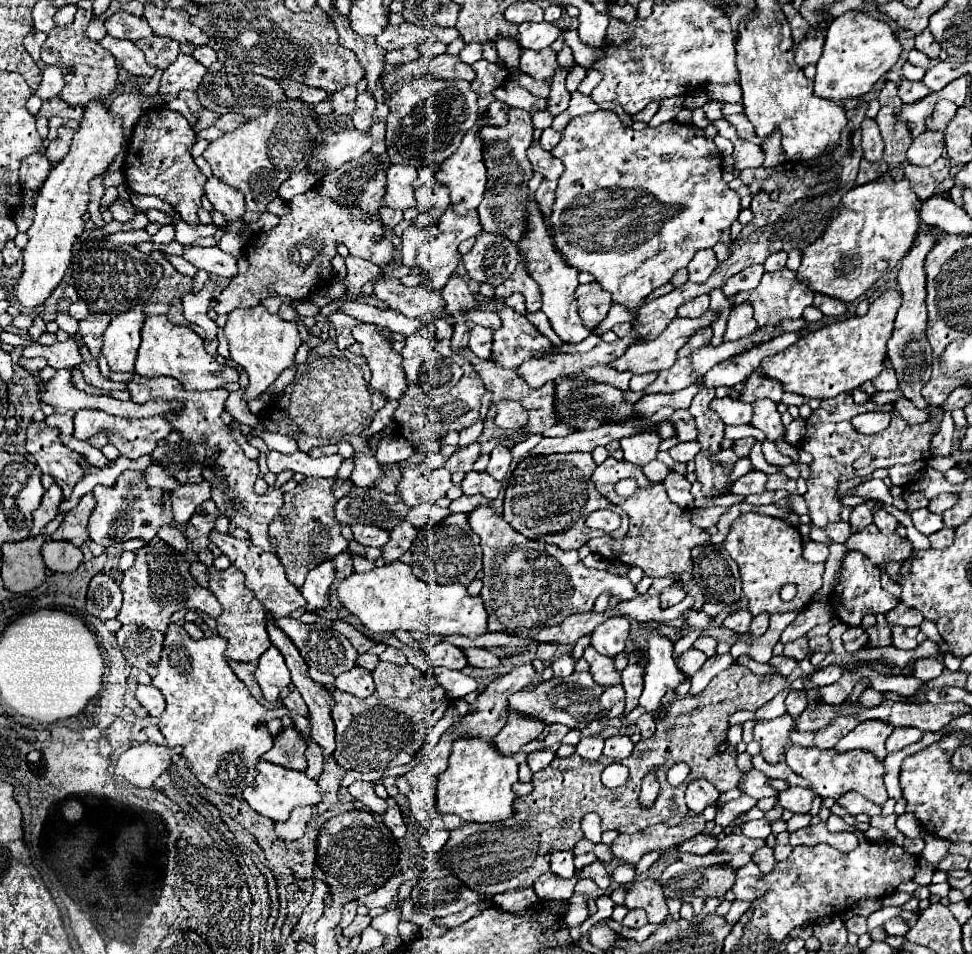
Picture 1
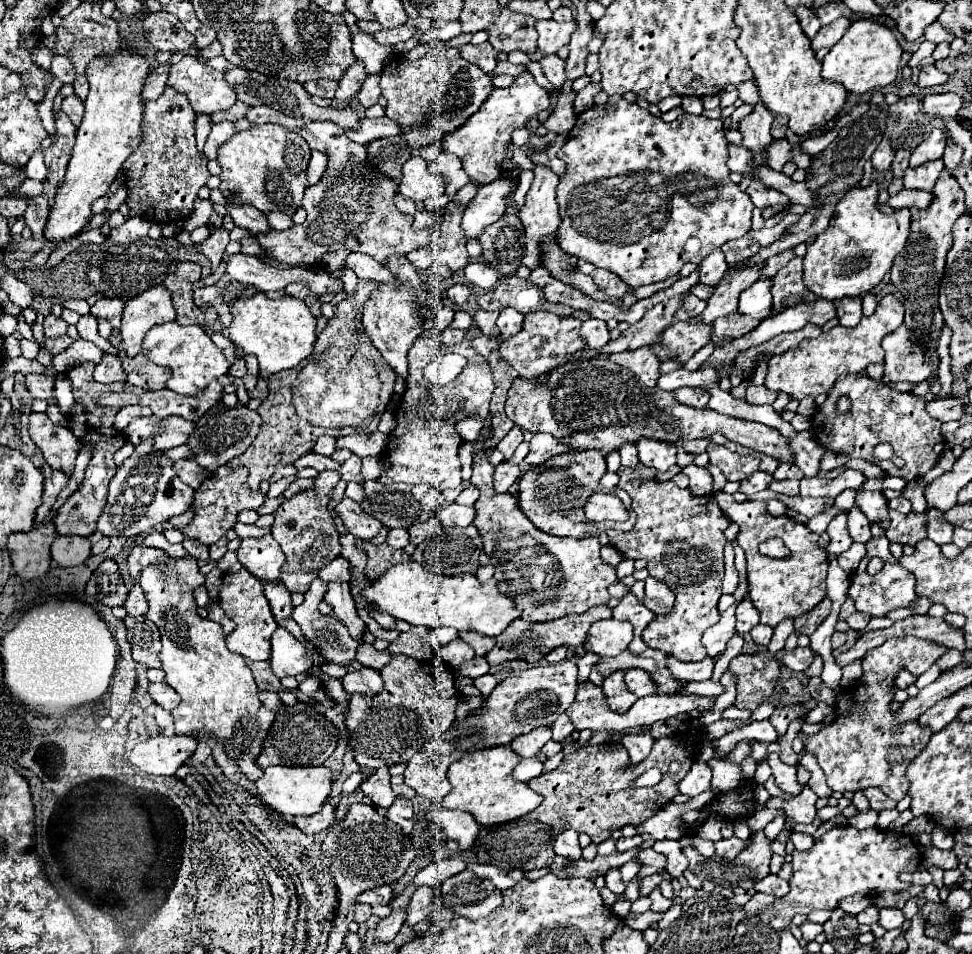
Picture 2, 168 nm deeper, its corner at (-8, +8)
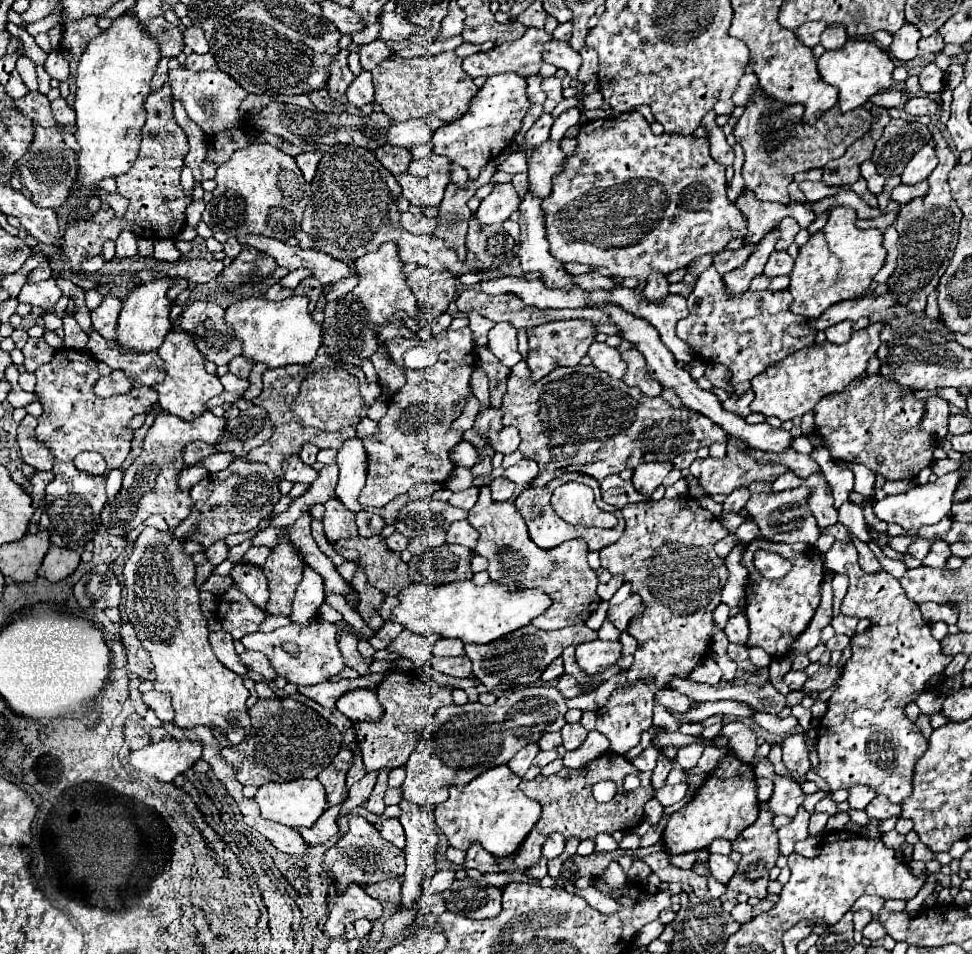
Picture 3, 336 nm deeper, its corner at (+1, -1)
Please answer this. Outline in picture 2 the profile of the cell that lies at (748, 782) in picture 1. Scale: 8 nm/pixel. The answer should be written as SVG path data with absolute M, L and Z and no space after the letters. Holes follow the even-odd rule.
M767 754L767 764L771 766L773 770L773 778L775 778L775 784L781 788L783 792L789 792L789 794L799 794L801 792L801 784L797 782L795 778L795 768L793 766L787 766L779 760L779 754Z

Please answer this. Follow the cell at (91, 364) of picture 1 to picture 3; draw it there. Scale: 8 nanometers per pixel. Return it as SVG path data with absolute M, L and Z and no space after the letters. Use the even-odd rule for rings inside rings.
M114 371L108 377L102 377L96 385L94 385L94 393L98 397L112 397L112 395L122 395L126 391L132 389L132 379L126 377L126 373L122 371Z

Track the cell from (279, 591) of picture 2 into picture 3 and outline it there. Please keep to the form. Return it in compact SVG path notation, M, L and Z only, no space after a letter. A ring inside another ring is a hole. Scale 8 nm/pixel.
M238 561L234 563L230 577L234 581L234 585L238 585L238 589L258 607L266 607L266 599L268 599L268 585L266 585L266 577L262 573L262 569L258 569L256 565L250 565L246 561Z

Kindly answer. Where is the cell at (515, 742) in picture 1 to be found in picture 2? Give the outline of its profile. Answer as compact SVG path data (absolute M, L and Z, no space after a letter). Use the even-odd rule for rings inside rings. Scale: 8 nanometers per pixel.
M543 726L543 728L535 728L535 732L527 734L527 736L515 736L515 740L511 740L511 748L521 756L521 758L529 758L535 756L545 742L551 740L551 728Z

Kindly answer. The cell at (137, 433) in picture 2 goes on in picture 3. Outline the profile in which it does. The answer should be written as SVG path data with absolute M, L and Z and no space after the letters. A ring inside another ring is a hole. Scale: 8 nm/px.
M194 441L194 443L186 445L186 449L184 449L184 463L186 465L194 465L194 463L210 457L212 453L216 453L214 445L208 445L208 443L202 443L202 441Z

